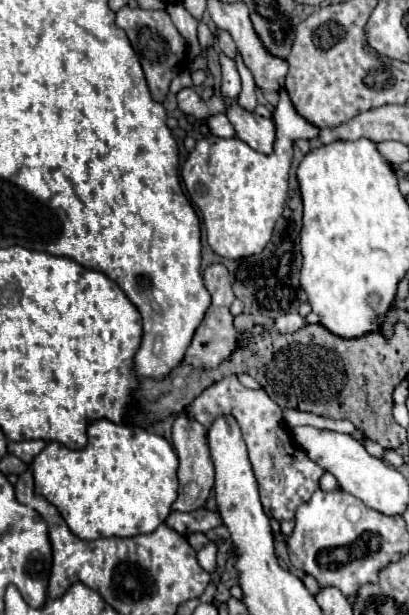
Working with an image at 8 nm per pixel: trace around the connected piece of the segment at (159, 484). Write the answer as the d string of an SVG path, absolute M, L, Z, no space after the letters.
M106 419L88 425L88 443L82 451L72 451L62 443L50 441L34 457L30 471L34 475L34 493L56 505L68 527L80 539L100 537L134 537L138 533L152 533L170 515L170 507L178 497L178 457L172 445L146 429L118 425Z

